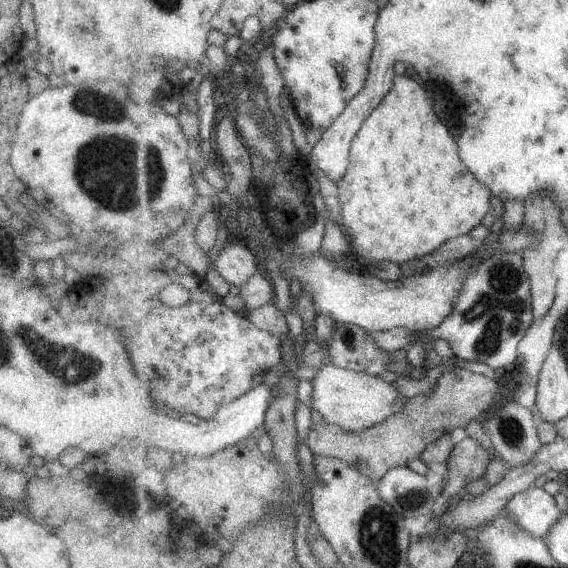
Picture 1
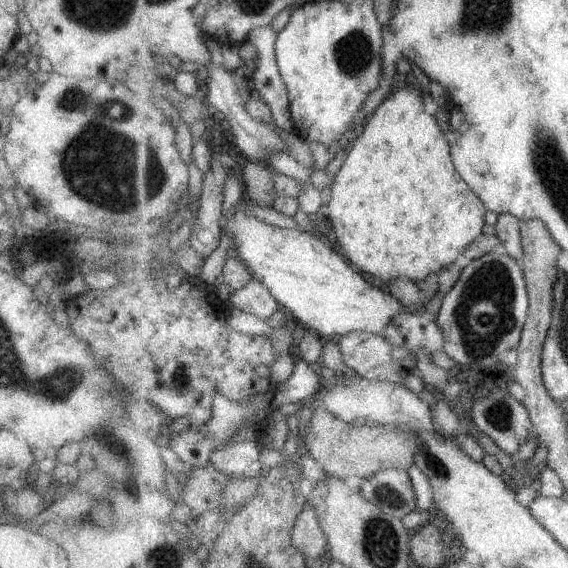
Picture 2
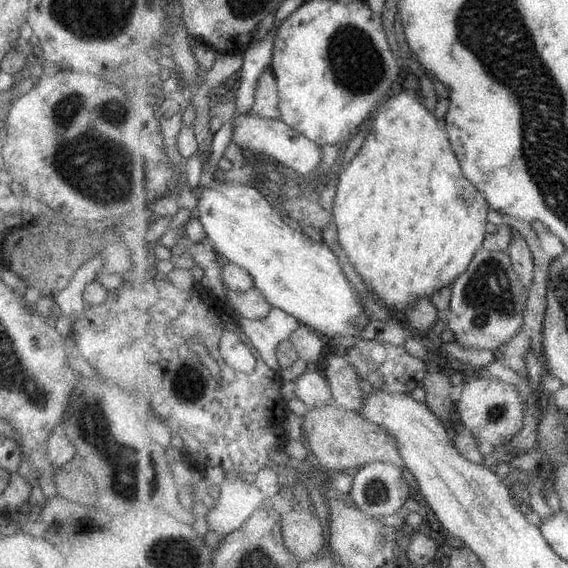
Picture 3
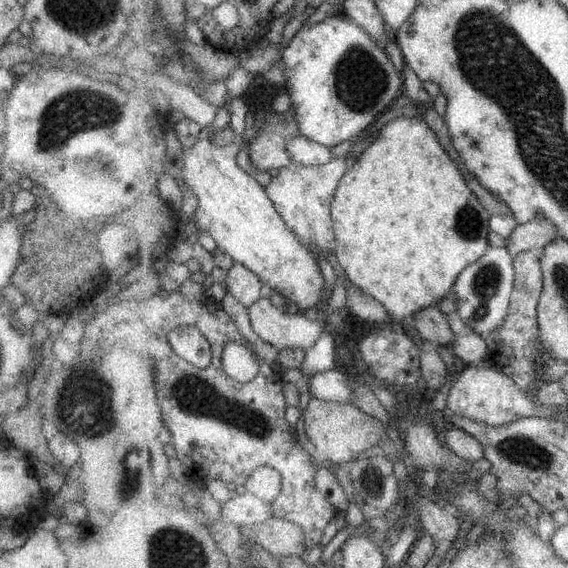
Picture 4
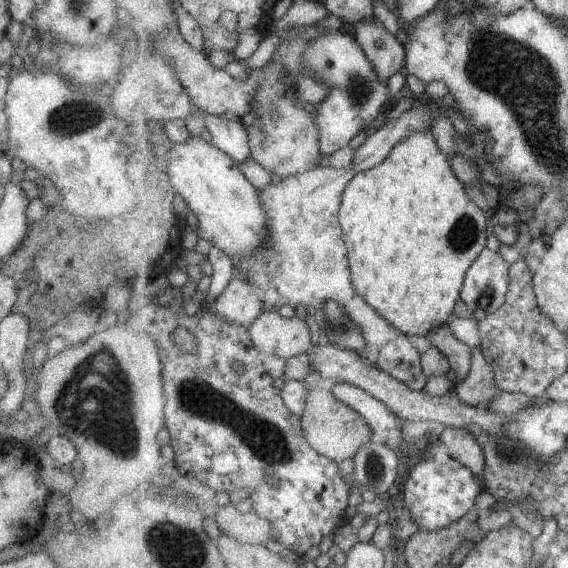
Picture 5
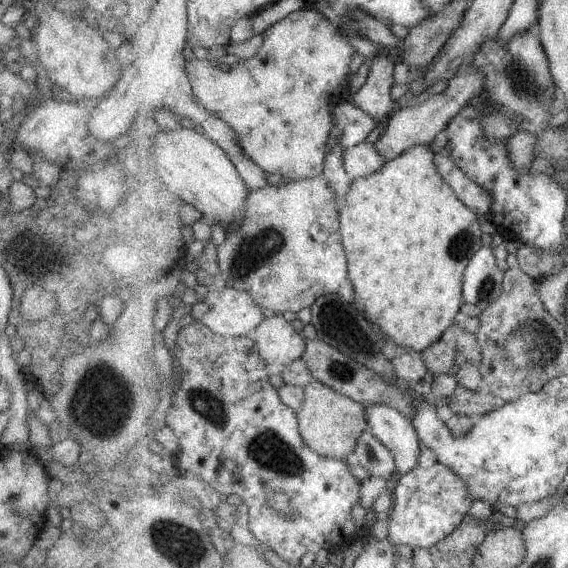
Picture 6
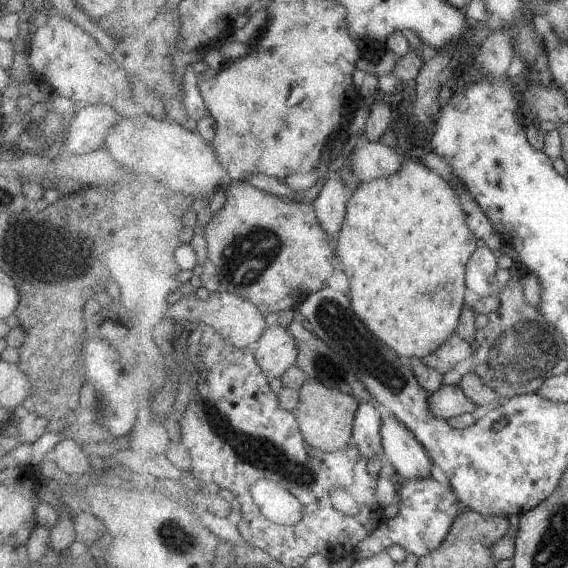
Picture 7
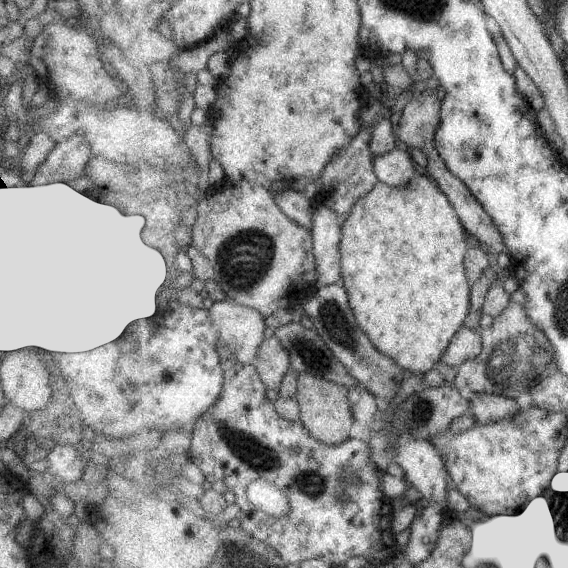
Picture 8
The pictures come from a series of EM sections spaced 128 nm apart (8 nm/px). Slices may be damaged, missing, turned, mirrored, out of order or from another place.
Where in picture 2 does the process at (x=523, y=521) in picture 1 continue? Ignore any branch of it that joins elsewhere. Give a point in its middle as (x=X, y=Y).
(x=566, y=522)

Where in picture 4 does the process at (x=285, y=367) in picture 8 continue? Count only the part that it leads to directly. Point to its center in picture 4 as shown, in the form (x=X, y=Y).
(x=283, y=329)

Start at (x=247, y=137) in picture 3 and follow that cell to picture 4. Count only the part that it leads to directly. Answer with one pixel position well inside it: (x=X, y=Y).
(x=305, y=151)

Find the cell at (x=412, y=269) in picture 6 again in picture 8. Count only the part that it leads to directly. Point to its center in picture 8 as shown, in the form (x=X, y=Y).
(x=404, y=252)

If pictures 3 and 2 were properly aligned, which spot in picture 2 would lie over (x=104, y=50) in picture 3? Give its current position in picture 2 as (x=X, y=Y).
(x=103, y=47)

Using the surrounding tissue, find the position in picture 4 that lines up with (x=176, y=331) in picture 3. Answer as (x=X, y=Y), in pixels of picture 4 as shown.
(x=178, y=335)

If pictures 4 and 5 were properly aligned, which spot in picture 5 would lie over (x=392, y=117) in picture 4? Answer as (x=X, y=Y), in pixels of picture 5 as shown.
(x=394, y=115)

